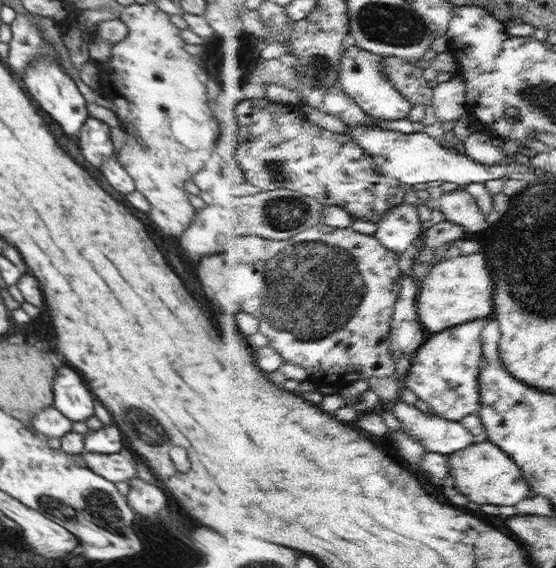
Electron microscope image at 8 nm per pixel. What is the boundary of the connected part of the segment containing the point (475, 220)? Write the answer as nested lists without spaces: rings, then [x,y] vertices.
[[[457,189],[444,193],[439,201],[443,219],[465,226],[467,232],[480,234],[488,226],[488,215],[482,212],[478,200],[470,192]]]

